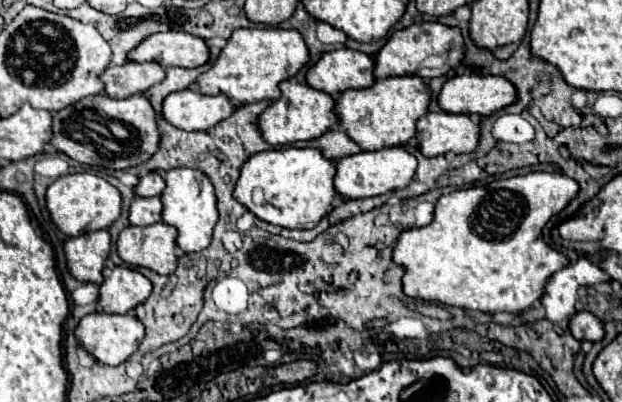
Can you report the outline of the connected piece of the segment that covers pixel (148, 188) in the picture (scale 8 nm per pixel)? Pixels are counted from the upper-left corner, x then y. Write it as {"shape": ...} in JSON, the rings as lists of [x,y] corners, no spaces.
{"shape":[[[149,172],[139,178],[139,184],[135,186],[135,194],[137,196],[159,196],[163,188],[165,188],[163,178],[155,172]]]}

